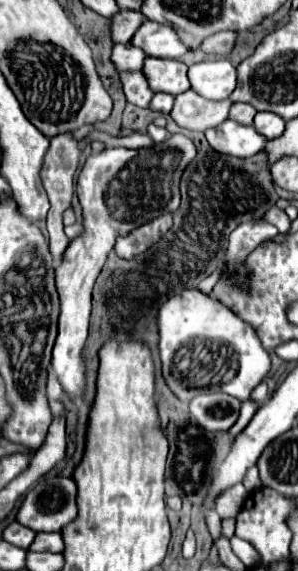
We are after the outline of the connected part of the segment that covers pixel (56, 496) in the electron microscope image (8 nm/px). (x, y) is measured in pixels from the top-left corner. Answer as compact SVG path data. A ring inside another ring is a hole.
M47 475L19 507L17 521L33 531L61 531L77 517L77 485L69 477Z

